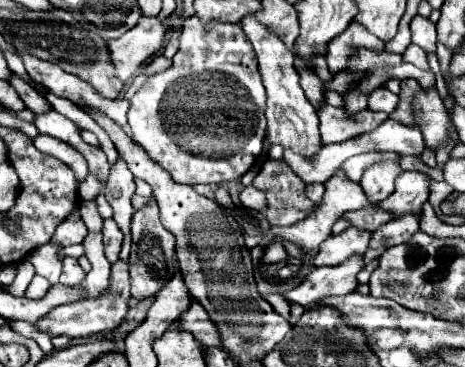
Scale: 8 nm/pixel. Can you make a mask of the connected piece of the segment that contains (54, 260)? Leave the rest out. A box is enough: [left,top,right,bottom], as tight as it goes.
[28,242,62,286]

